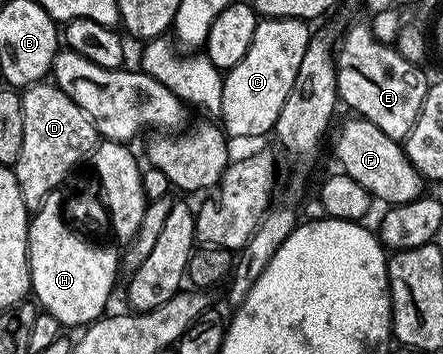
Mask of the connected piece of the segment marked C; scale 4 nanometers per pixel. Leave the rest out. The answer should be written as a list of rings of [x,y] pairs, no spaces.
[[[270,16],[259,21],[244,60],[225,71],[220,126],[231,139],[258,138],[275,129],[280,110],[294,89],[297,69],[312,39],[312,32],[306,26],[309,25],[301,18]]]

